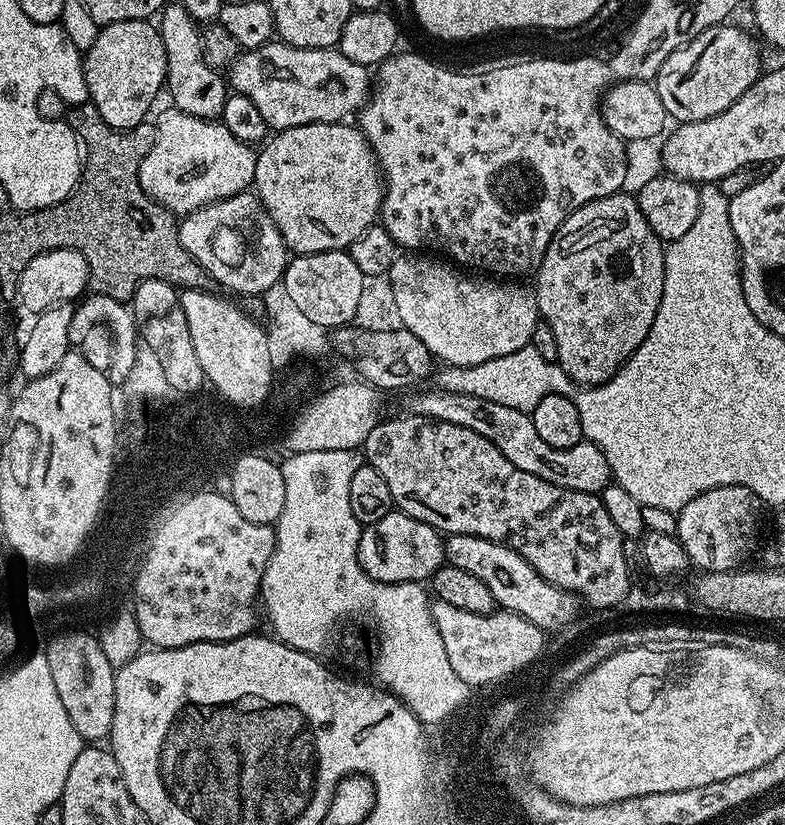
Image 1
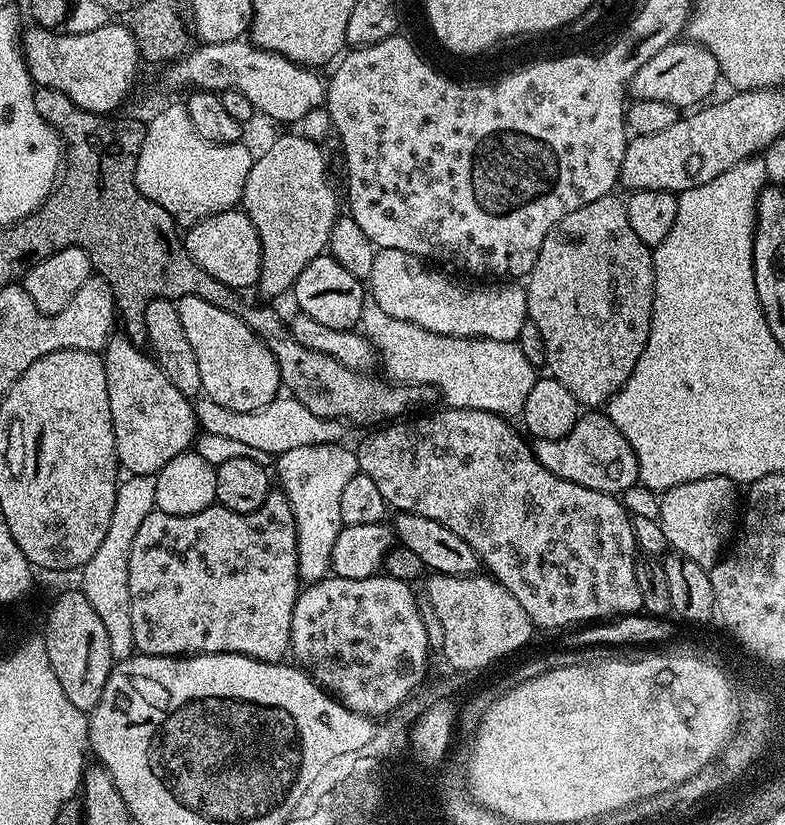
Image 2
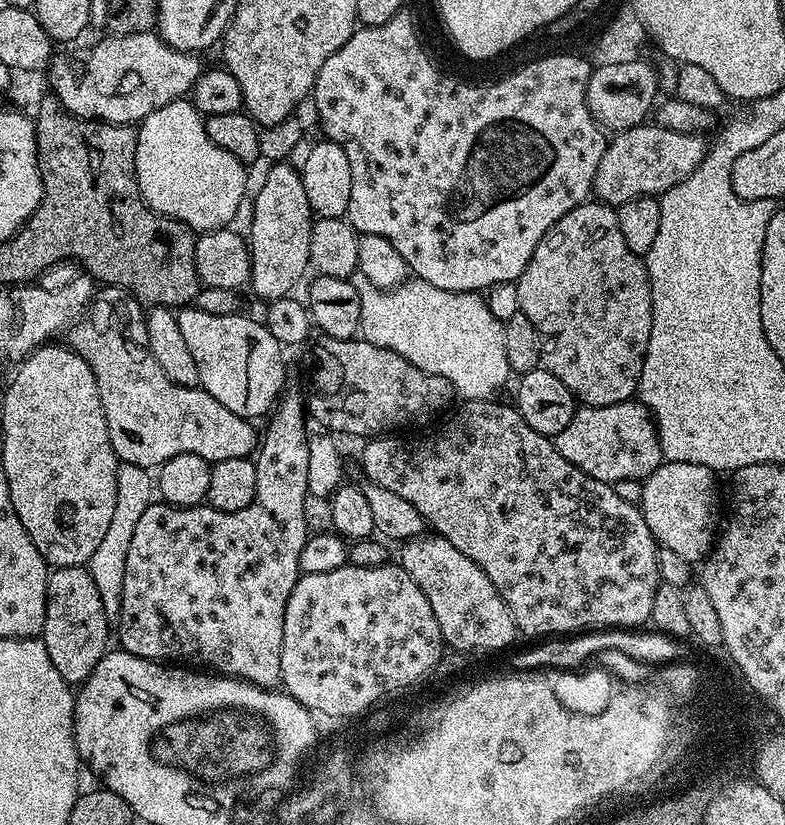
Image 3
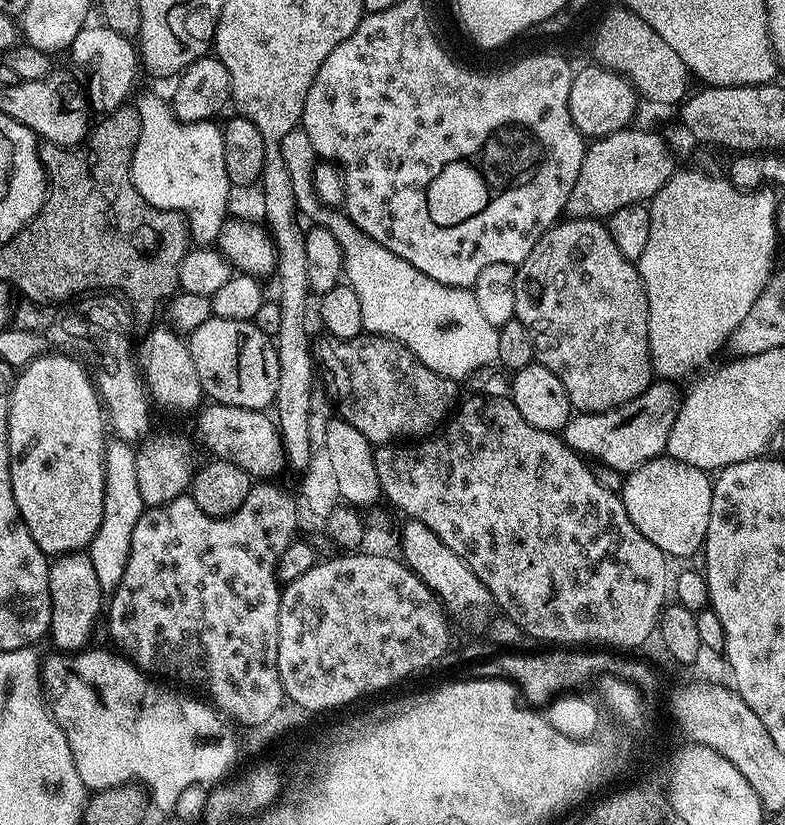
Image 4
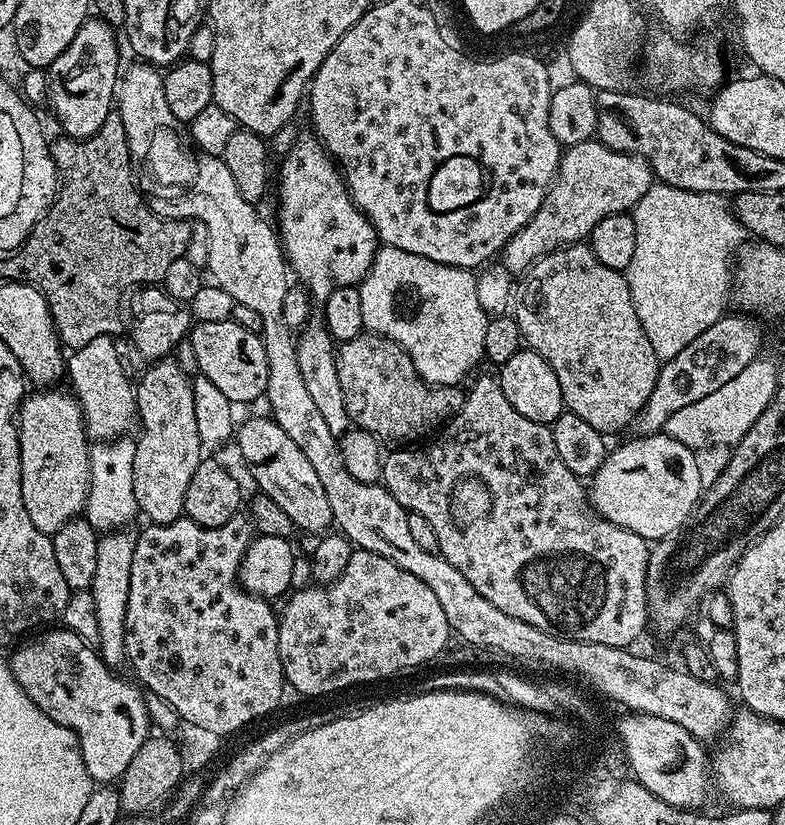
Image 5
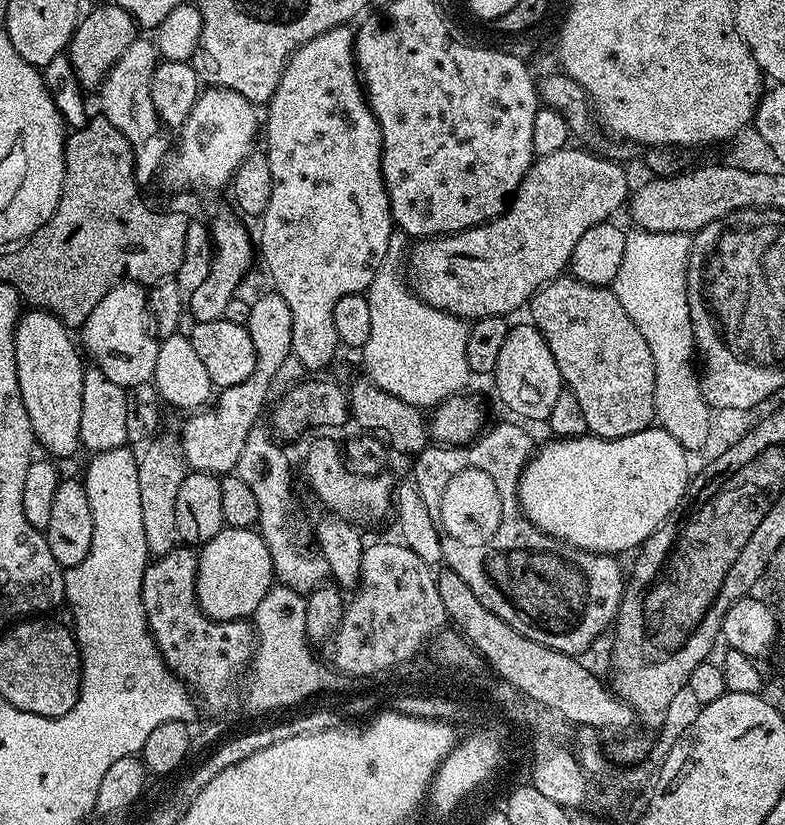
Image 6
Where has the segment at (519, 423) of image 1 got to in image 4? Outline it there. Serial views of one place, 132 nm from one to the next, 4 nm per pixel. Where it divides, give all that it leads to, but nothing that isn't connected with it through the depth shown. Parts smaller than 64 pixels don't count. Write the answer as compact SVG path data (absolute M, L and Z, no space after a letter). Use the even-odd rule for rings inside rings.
M653 382L646 391L630 402L609 412L581 412L573 415L562 429L562 439L582 456L594 458L605 468L627 474L638 466L650 462L655 456L663 456L668 450L670 426L678 418L682 392L672 382Z

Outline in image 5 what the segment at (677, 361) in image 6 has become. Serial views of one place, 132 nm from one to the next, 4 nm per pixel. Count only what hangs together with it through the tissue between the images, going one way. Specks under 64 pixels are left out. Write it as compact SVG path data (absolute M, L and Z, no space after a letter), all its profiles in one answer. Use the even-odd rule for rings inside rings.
M659 182L642 194L630 215L636 235L634 258L626 270L630 298L654 354L663 362L686 350L702 330L725 315L734 253L745 243L746 233L721 193L678 190Z

